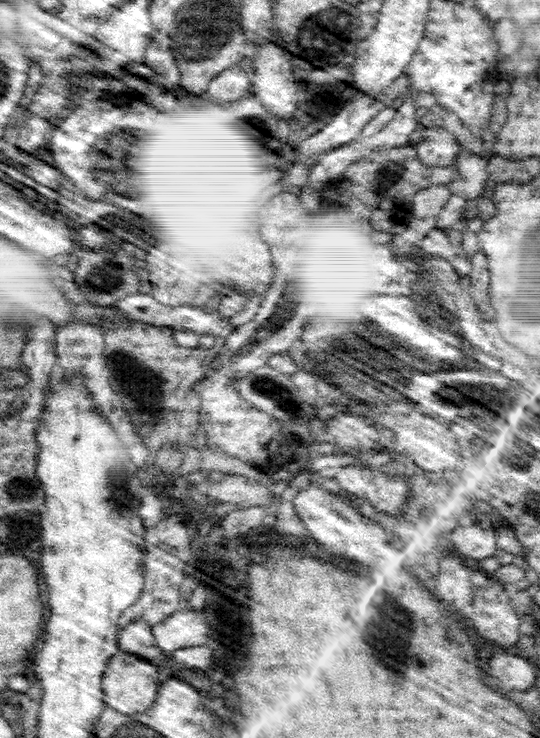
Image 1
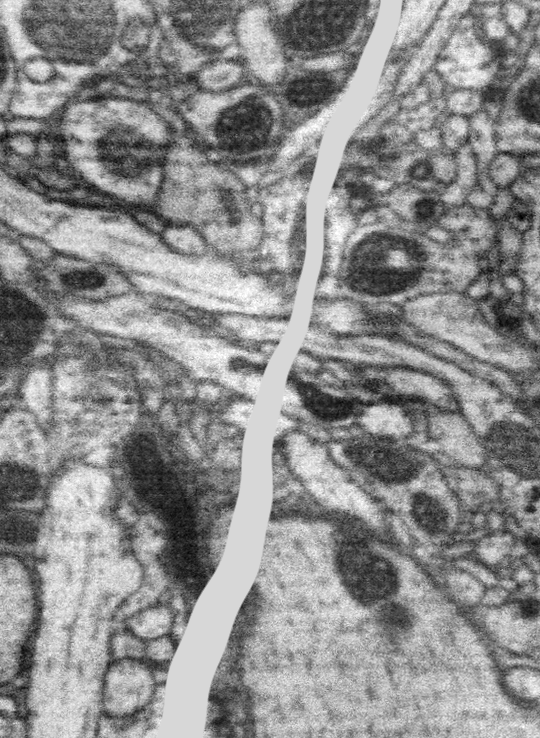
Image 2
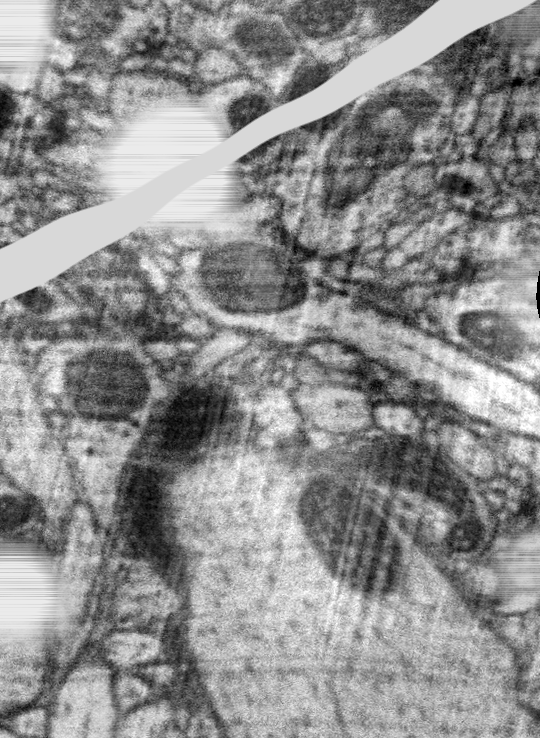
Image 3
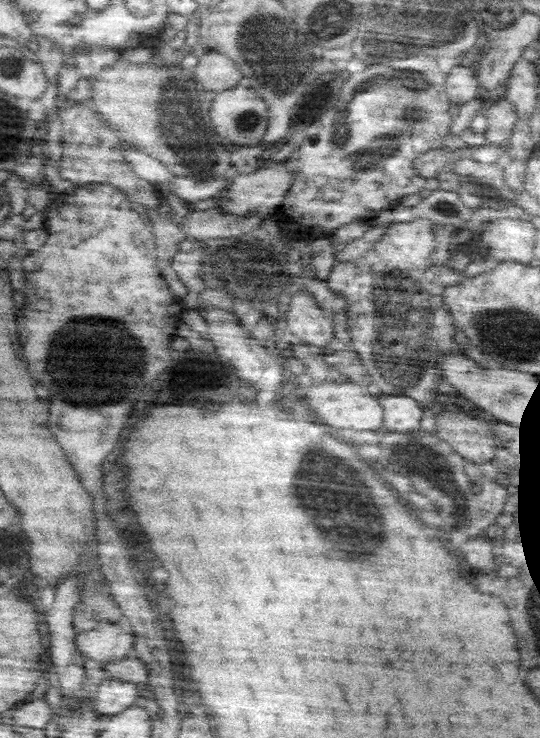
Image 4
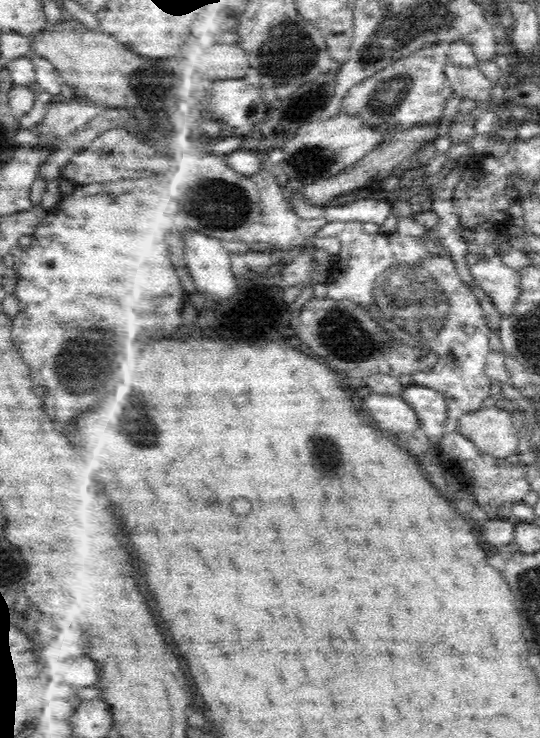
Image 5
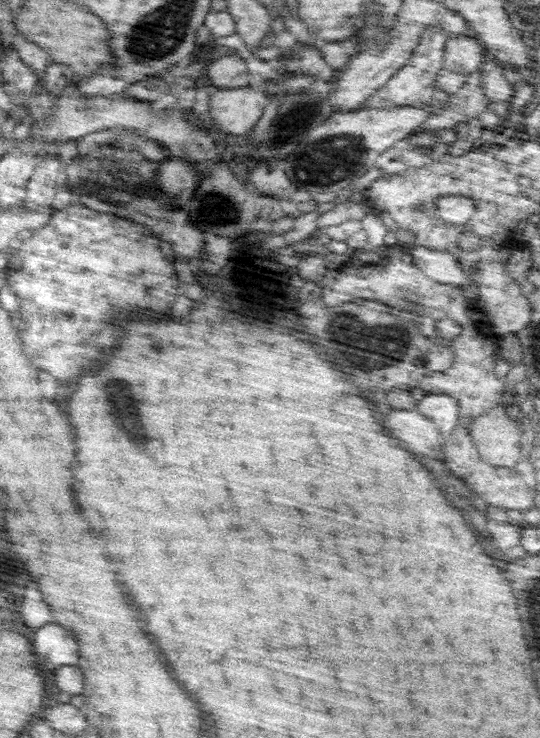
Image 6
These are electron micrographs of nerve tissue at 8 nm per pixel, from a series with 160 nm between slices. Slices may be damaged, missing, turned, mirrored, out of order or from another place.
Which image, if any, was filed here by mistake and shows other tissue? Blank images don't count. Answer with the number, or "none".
none

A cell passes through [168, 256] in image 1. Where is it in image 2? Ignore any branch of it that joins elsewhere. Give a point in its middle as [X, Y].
[185, 240]

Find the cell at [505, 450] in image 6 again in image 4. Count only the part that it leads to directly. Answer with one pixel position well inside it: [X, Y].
[471, 438]

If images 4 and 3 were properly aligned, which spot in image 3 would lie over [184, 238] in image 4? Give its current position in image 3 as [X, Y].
[190, 248]

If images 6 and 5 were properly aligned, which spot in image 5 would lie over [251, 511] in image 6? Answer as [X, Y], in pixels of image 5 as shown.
[253, 503]

